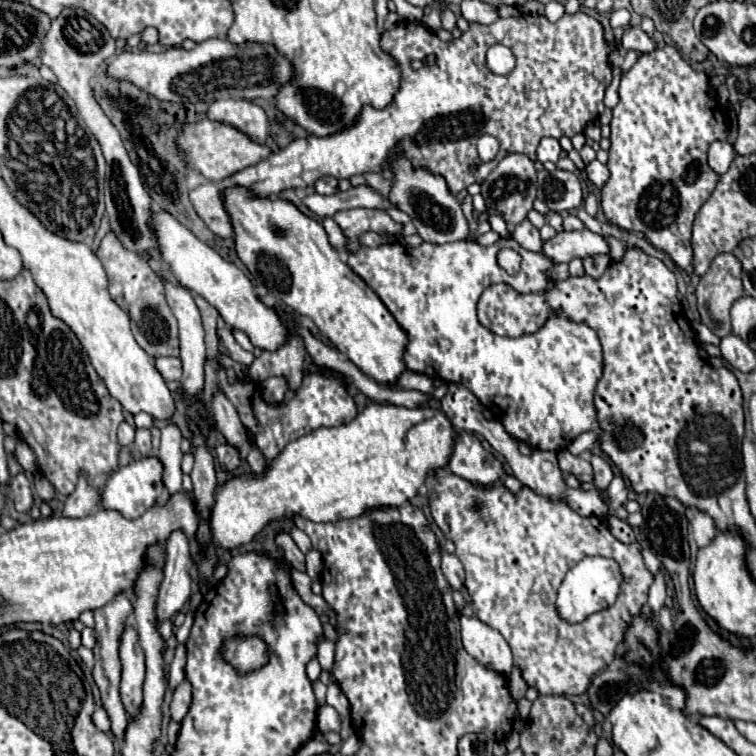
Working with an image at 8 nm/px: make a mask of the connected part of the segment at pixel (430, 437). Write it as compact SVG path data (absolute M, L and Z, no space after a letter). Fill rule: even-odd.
M370 404L350 424L338 428L318 428L294 442L270 462L260 476L238 476L216 490L216 504L210 516L214 544L232 550L250 542L270 520L292 518L300 514L312 522L336 522L356 518L378 506L400 506L414 498L428 476L448 466L458 432L442 410L436 408L404 408L394 404Z

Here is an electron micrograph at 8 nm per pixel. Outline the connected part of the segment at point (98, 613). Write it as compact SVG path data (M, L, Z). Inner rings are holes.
M118 592L118 596L102 606L102 608L96 608L94 610L94 620L96 620L96 646L94 646L94 658L96 658L96 666L94 666L94 680L100 688L100 694L102 694L102 702L104 702L104 708L112 720L112 734L114 736L124 736L124 730L128 726L128 718L126 718L126 710L124 710L124 704L120 700L120 692L118 692L118 686L120 686L120 656L118 656L118 646L120 646L120 634L122 634L122 628L126 624L126 618L128 614L132 612L132 602L128 598L126 592Z

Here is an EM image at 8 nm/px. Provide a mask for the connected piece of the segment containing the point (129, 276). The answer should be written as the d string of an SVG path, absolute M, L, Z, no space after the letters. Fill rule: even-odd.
M108 232L98 250L96 250L98 260L102 262L110 286L108 292L110 296L116 298L116 302L130 314L132 320L132 332L136 342L152 356L178 356L178 326L176 326L176 318L170 312L166 298L164 298L164 282L154 274L154 270L148 266L148 262L144 258L140 258L138 254L122 248L122 244L118 244L118 240L114 240L114 234Z

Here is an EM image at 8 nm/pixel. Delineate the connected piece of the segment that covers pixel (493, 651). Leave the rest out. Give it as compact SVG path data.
M460 616L462 644L468 654L472 654L480 664L494 668L508 677L513 668L513 655L502 634L488 624L480 622L476 616Z

